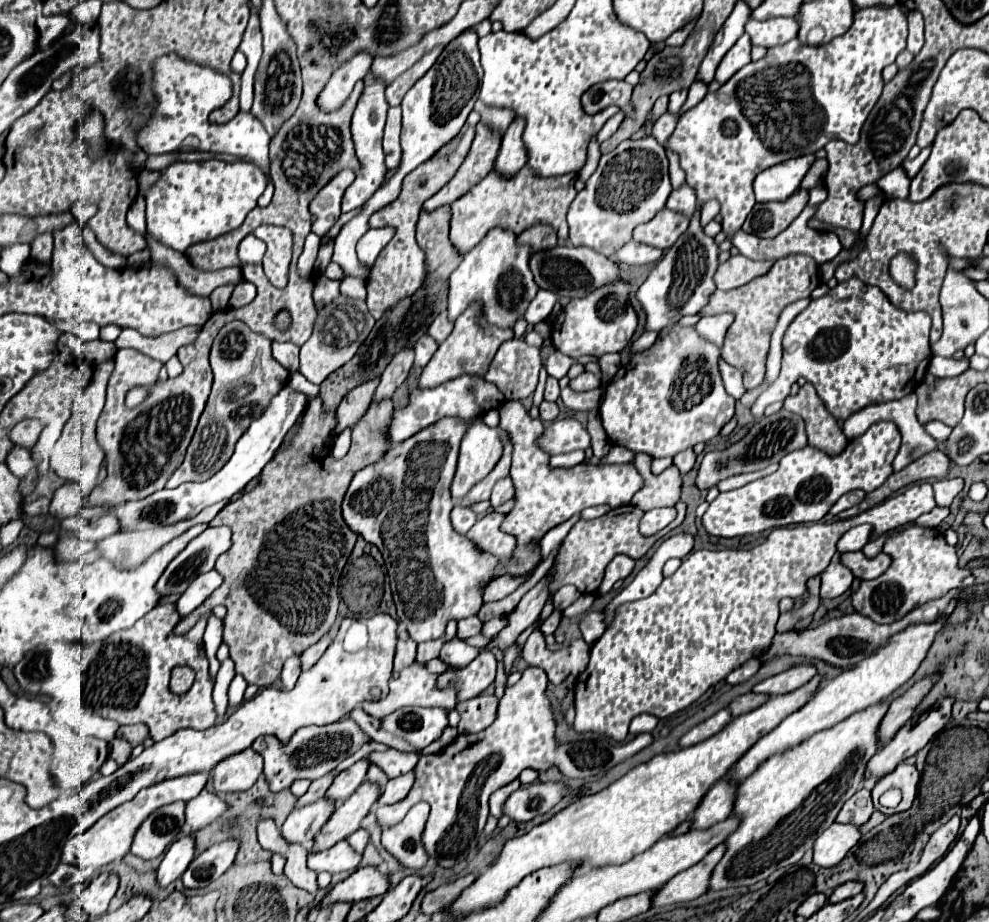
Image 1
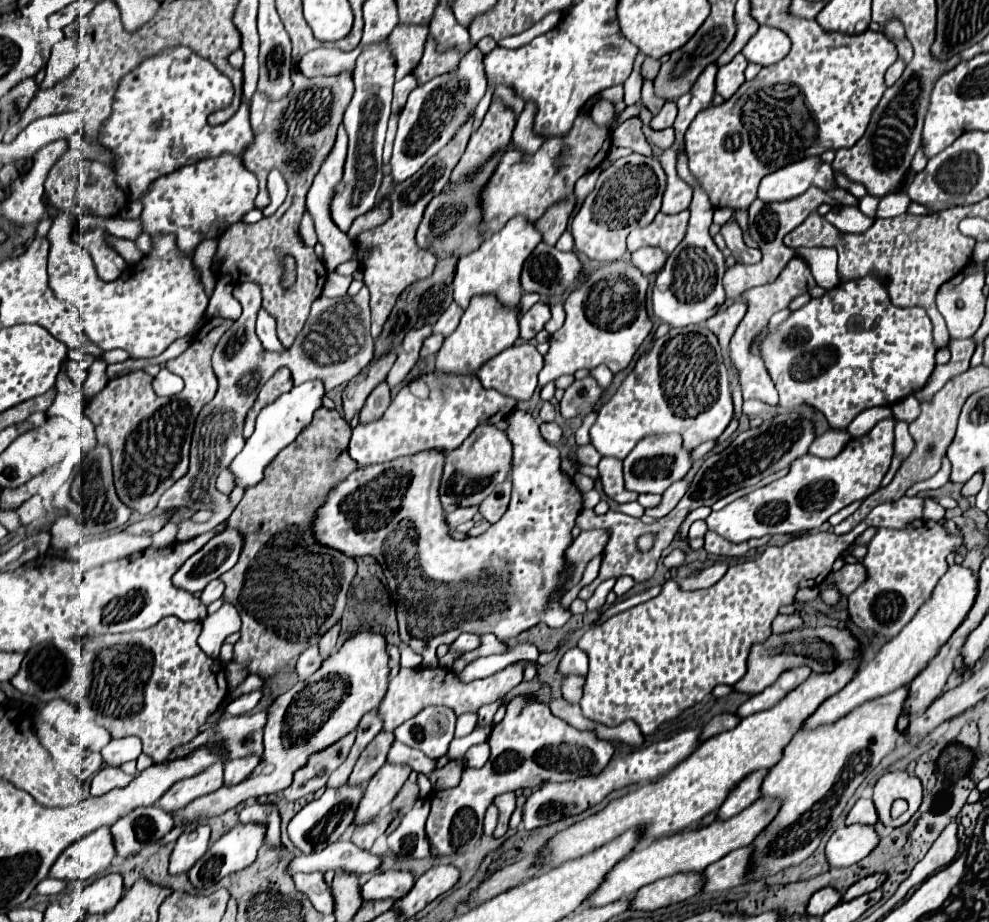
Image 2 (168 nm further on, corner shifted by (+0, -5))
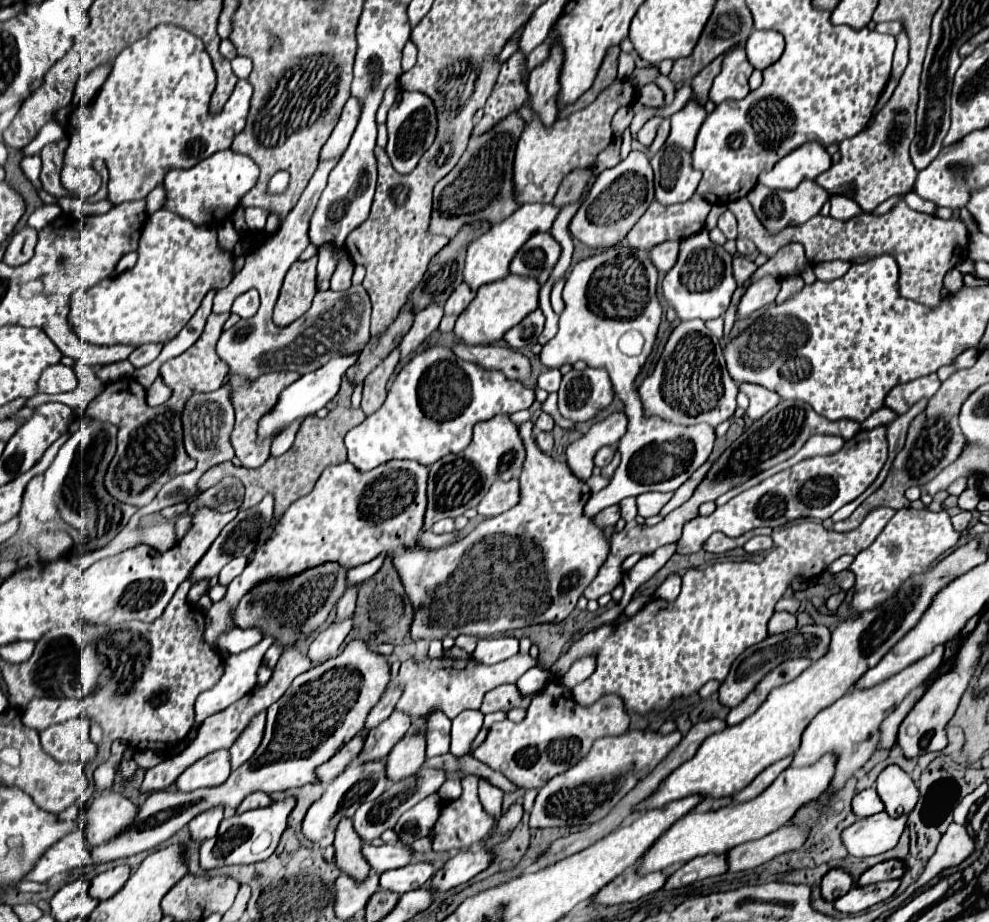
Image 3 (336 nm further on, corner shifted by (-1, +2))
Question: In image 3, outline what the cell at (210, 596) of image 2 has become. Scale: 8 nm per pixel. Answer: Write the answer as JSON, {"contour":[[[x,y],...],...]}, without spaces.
{"contour":[[[241,557],[229,561],[229,563],[221,569],[221,573],[219,573],[219,583],[221,583],[221,585],[229,585],[237,575],[243,573],[243,569],[247,567],[247,563],[249,563],[249,559],[241,559]]]}

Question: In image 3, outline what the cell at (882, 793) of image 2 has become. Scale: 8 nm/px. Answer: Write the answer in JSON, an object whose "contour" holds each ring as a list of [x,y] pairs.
{"contour":[[[889,765],[877,779],[877,793],[885,805],[889,817],[899,817],[903,813],[911,813],[919,791],[913,779],[901,771],[897,765]]]}

